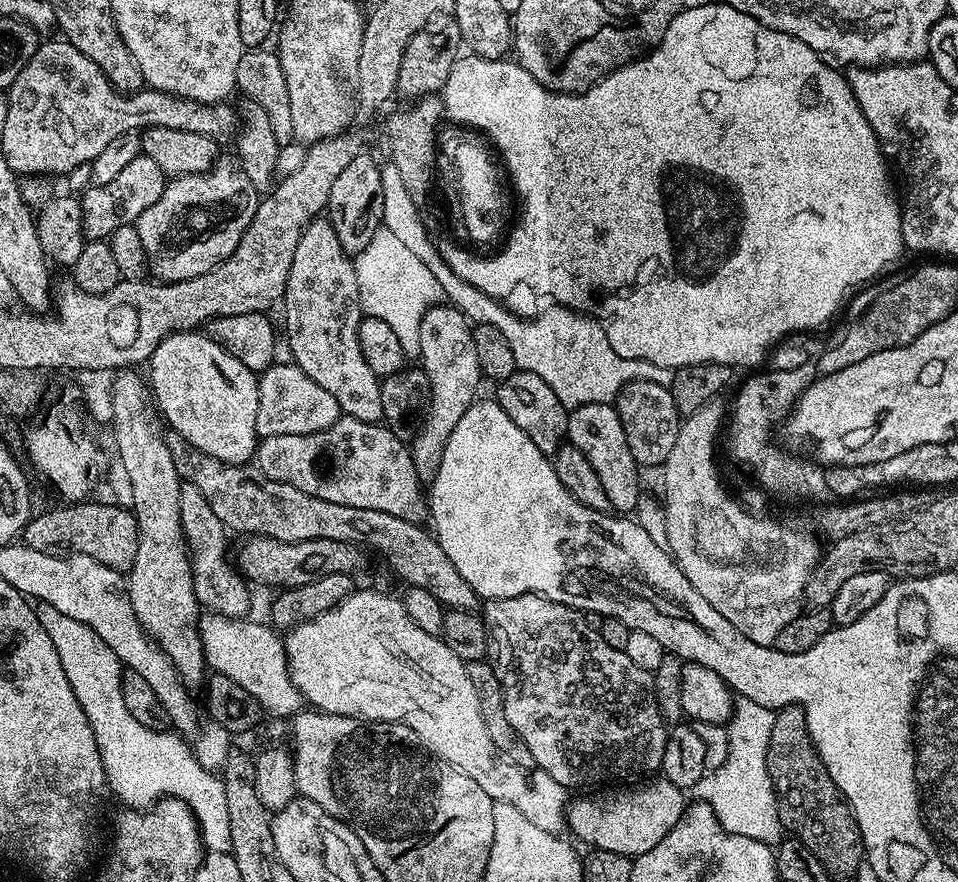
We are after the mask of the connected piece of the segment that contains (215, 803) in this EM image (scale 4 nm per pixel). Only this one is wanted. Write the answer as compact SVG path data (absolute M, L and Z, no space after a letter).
M40 604L38 615L42 622L42 630L50 634L50 642L54 642L54 650L58 650L58 658L62 658L62 670L66 670L66 678L70 678L70 690L74 690L74 698L78 698L78 706L86 714L90 726L94 730L94 738L98 742L98 750L102 754L104 773L108 775L108 790L124 803L128 810L147 810L158 800L175 798L186 804L200 828L200 838L209 852L227 852L230 849L230 813L226 807L226 790L223 779L215 771L203 768L196 761L196 755L187 740L172 730L157 730L142 726L130 710L126 710L126 702L122 702L122 665L120 659L82 622L74 622L74 618L66 618L62 610L54 610L54 606Z

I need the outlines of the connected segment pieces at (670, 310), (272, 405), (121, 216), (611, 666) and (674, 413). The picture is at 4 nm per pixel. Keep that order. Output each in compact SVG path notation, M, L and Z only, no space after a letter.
M706 2L702 6L684 8L670 22L670 26L658 47L641 56L640 59L633 60L630 64L623 64L621 68L616 68L585 92L573 94L552 92L548 88L543 88L520 63L512 58L491 60L475 54L464 54L457 59L446 78L442 89L442 99L444 111L449 121L453 120L455 116L460 116L460 120L472 120L472 124L480 124L480 128L488 128L488 132L498 134L500 148L504 148L505 154L508 155L508 164L512 164L516 184L520 184L520 192L524 192L524 224L520 224L520 232L516 232L516 240L512 240L512 248L508 248L508 252L504 252L504 256L500 256L500 260L484 260L484 264L480 264L480 260L453 256L449 248L444 248L441 257L454 274L458 274L459 278L465 279L470 285L476 286L478 290L482 290L490 296L504 298L511 284L525 284L526 287L533 288L538 295L549 296L549 301L555 302L557 305L575 309L579 313L587 313L589 317L598 320L605 328L610 346L622 358L642 359L645 362L654 362L654 366L666 366L673 370L685 368L691 364L727 364L736 370L752 367L755 369L760 366L755 366L755 364L762 363L767 358L768 351L783 336L788 336L791 332L804 332L807 328L816 328L819 324L826 323L836 311L839 313L845 307L846 301L857 289L875 281L883 273L880 271L890 267L899 258L900 252L905 251L902 238L902 218L900 217L902 204L898 199L897 189L896 192L892 189L892 180L888 177L890 164L884 151L880 148L874 130L870 130L870 122L866 122L866 118L854 98L847 75L839 67L828 64L818 54L814 54L814 50L810 50L810 46L806 46L806 42L802 42L790 34L782 34L778 30L767 28L762 22L750 18L750 14L742 14L742 10L734 10L734 6L730 6L726 2L720 2L720 4Z
M274 362L263 372L259 373L258 379L258 412L256 418L257 437L277 436L278 434L298 434L299 436L311 436L314 432L324 432L334 422L340 419L342 413L338 402L334 402L334 394L330 390L322 390L314 378L310 378L302 369L291 362Z
M141 154L130 162L130 166L126 166L126 170L122 170L122 174L118 174L118 178L106 182L106 186L88 186L84 196L79 197L85 237L107 241L112 238L108 236L114 235L119 228L124 230L135 225L136 219L146 214L158 198L162 198L165 183L164 171L156 165L154 158Z
M527 592L526 594L518 594L514 598L487 601L483 607L482 619L488 628L490 660L495 667L496 677L504 695L506 718L516 735L520 737L520 741L526 746L526 750L530 750L533 765L539 771L550 774L550 778L554 778L554 782L564 785L565 789L573 790L572 788L580 788L583 784L600 784L603 780L620 782L623 781L620 780L623 776L640 778L645 774L655 773L659 769L662 762L662 750L666 750L669 725L666 723L663 714L658 710L656 691L652 681L653 673L642 670L642 666L634 666L634 662L630 662L630 658L626 658L624 651L614 650L614 646L602 642L599 631L593 625L591 628L584 621L587 619L577 609L554 602L545 596Z
M645 380L630 381L615 396L614 407L618 418L622 420L622 430L626 432L626 446L630 446L630 454L634 454L637 464L645 469L655 464L656 467L663 465L670 450L674 450L674 442L682 423L671 387Z

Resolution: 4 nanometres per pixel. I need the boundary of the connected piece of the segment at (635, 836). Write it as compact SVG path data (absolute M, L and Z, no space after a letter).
M663 776L637 781L636 786L614 786L600 794L573 797L566 806L565 821L571 830L589 847L597 851L622 853L635 858L653 849L683 816L686 807L683 789Z

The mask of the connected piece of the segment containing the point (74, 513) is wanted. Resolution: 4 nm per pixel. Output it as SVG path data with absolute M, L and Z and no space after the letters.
M68 502L64 508L52 508L41 516L33 515L22 533L22 542L30 550L39 550L51 556L85 556L102 562L115 572L123 573L131 568L134 554L138 554L138 526L136 517L127 508L115 502Z

